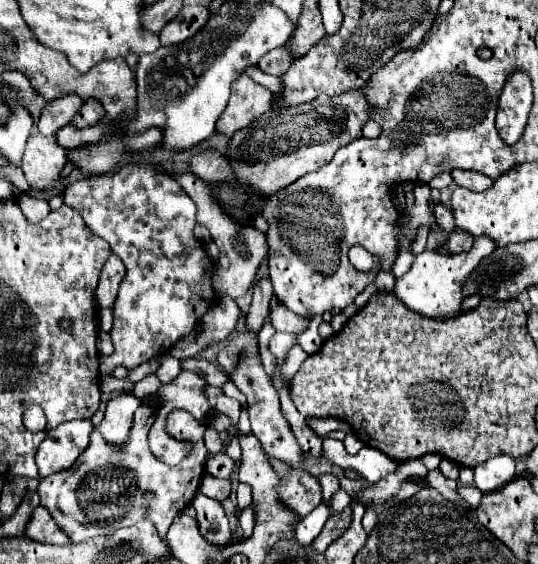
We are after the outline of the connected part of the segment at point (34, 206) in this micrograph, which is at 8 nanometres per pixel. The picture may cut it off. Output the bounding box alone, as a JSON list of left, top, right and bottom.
[20,194,50,222]

